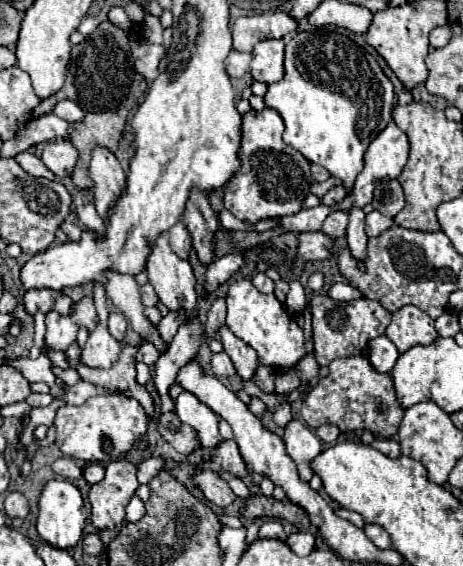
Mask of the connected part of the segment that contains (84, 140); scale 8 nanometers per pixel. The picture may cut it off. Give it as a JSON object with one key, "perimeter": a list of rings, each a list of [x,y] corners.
{"perimeter":[[[134,77],[134,87],[132,87],[132,93],[130,93],[130,101],[124,101],[114,113],[88,113],[88,115],[84,117],[84,121],[70,125],[70,141],[74,143],[74,147],[76,147],[78,153],[80,153],[78,165],[76,165],[74,173],[72,173],[72,181],[74,181],[76,187],[80,187],[80,189],[90,189],[90,187],[94,187],[94,183],[92,183],[92,179],[90,179],[90,175],[88,175],[88,165],[90,165],[90,159],[92,159],[92,151],[94,151],[96,147],[106,147],[106,149],[112,151],[112,153],[118,149],[118,141],[120,141],[120,137],[122,137],[122,131],[124,131],[124,125],[126,125],[126,117],[128,117],[128,113],[132,111],[134,103],[142,97],[144,89],[146,89],[144,79],[142,79],[142,77]]]}

